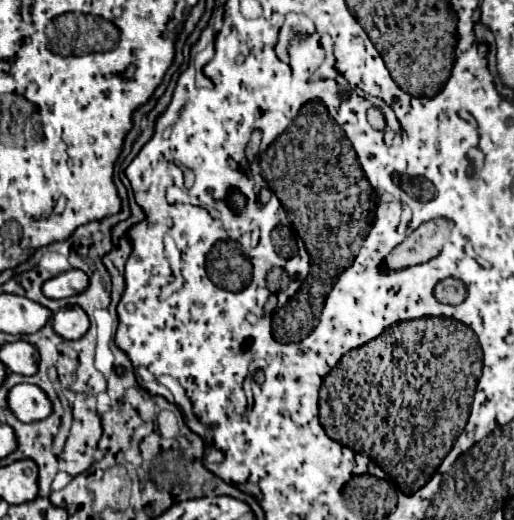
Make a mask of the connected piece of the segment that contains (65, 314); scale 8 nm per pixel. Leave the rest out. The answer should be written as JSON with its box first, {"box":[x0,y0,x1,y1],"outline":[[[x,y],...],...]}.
{"box":[52,307,90,339],"outline":[[[66,307],[66,309],[60,309],[54,313],[52,327],[64,339],[80,339],[82,335],[86,335],[86,331],[90,327],[90,319],[84,313],[84,309]]]}

